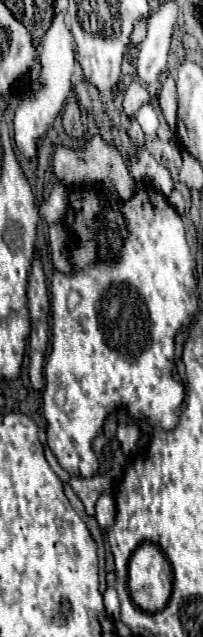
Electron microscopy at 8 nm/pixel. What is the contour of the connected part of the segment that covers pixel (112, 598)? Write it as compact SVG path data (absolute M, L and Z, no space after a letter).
M108 574L108 590L104 592L104 606L112 620L120 618L120 602L118 602L118 596L114 590L114 574Z

